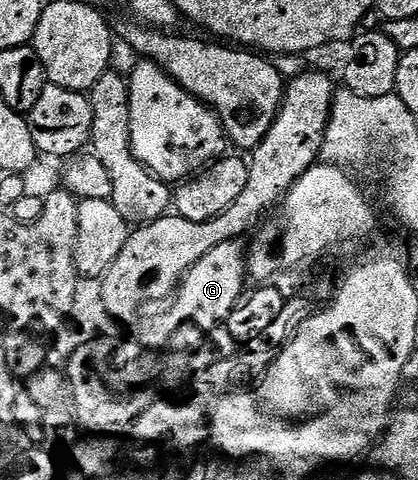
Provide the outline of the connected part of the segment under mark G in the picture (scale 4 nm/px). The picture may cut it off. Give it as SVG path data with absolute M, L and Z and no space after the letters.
M239 240L223 241L214 247L214 251L202 255L202 259L198 259L198 263L194 263L184 274L184 280L171 298L165 313L157 317L145 316L139 322L138 341L145 349L157 351L192 350L202 345L207 338L204 336L216 328L219 330L233 309L241 303L245 292L244 277L246 281L245 246Z

